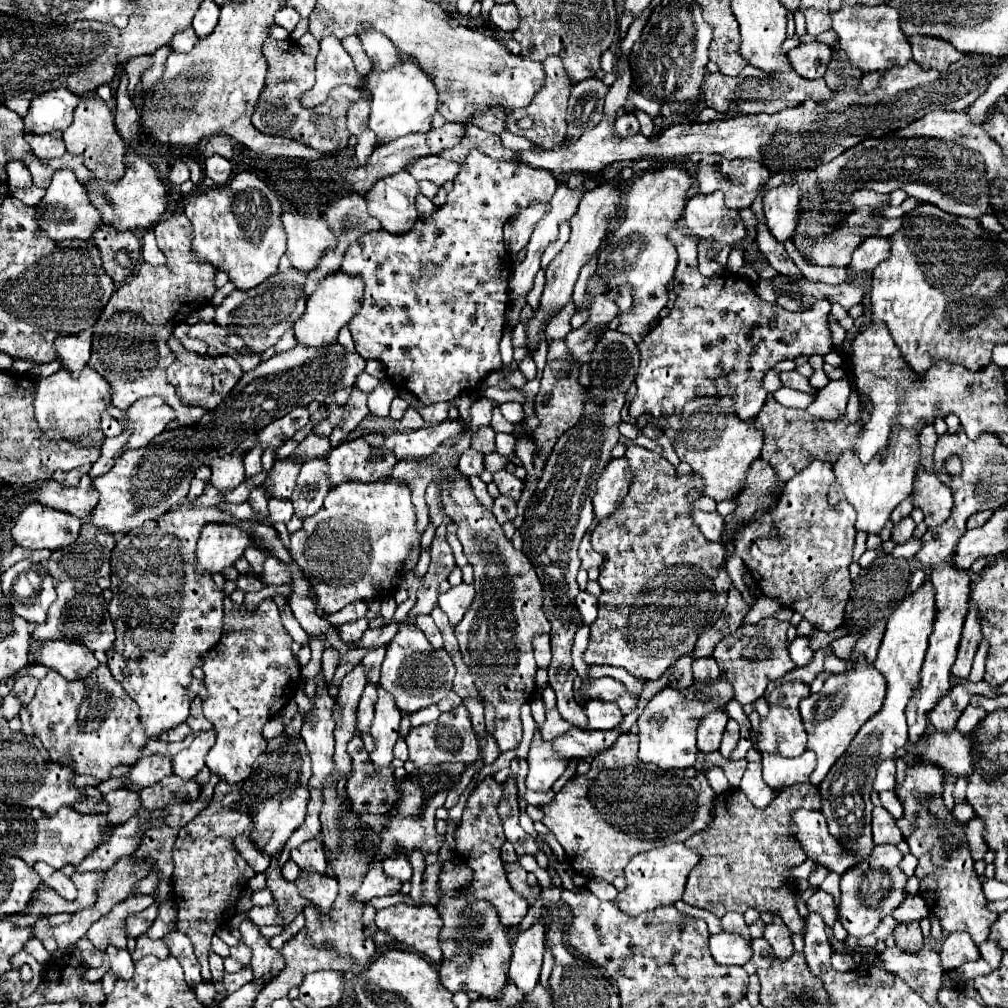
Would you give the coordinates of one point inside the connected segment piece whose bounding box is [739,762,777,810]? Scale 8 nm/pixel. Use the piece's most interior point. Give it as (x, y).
(752, 784)

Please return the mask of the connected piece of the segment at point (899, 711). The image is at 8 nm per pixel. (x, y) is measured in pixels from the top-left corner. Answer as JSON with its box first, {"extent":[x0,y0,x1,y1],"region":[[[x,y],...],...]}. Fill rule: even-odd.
{"extent":[821,582,935,862],"region":[[[925,582],[917,592],[913,592],[907,600],[901,602],[901,606],[891,614],[887,622],[885,636],[879,646],[879,656],[875,660],[875,668],[885,676],[887,682],[887,694],[881,710],[871,716],[857,736],[853,738],[847,752],[833,764],[829,770],[829,776],[821,782],[821,814],[825,816],[829,824],[829,832],[839,840],[845,842],[845,848],[853,854],[861,856],[861,862],[869,858],[873,850],[873,836],[871,836],[871,810],[873,804],[869,800],[871,784],[875,778],[877,764],[897,752],[897,748],[905,746],[909,742],[907,734],[907,720],[905,720],[905,708],[913,694],[919,688],[919,672],[923,666],[923,658],[927,652],[927,638],[933,632],[933,620],[935,620],[935,592],[929,582]]]}

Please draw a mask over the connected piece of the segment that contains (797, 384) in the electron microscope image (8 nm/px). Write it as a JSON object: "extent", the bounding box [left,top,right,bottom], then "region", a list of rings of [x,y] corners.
{"extent":[779,370,817,394],"region":[[[795,370],[779,372],[779,378],[781,378],[783,386],[787,386],[787,388],[793,388],[793,390],[799,390],[799,392],[807,392],[807,394],[817,394],[817,390],[813,390],[809,386],[809,380],[805,376],[801,376],[799,372],[795,372]]]}

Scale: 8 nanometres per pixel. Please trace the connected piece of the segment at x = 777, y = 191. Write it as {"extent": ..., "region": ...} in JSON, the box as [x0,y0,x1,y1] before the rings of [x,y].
{"extent":[763,182,801,244],"region":[[[791,182],[791,184],[783,184],[777,188],[771,188],[765,196],[763,196],[763,212],[765,212],[765,220],[769,224],[769,230],[773,232],[773,236],[785,244],[795,228],[797,228],[797,220],[801,216],[801,190],[799,190],[799,182]]]}

